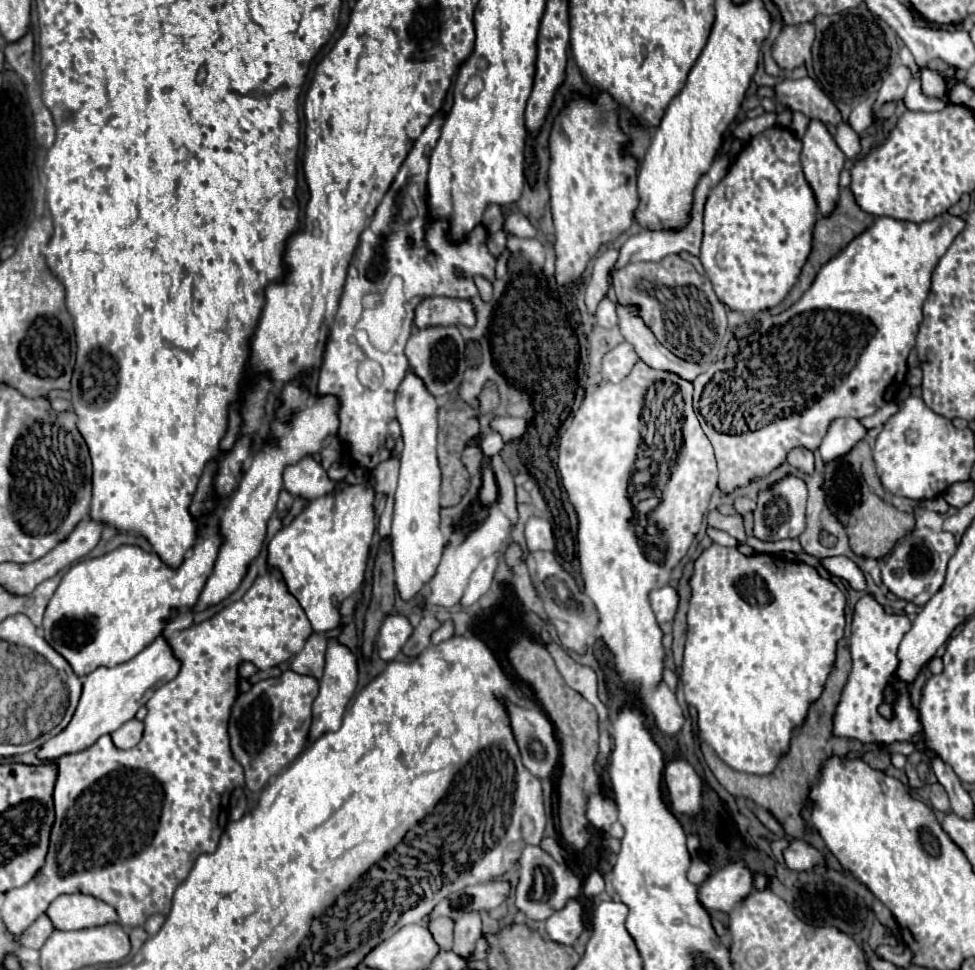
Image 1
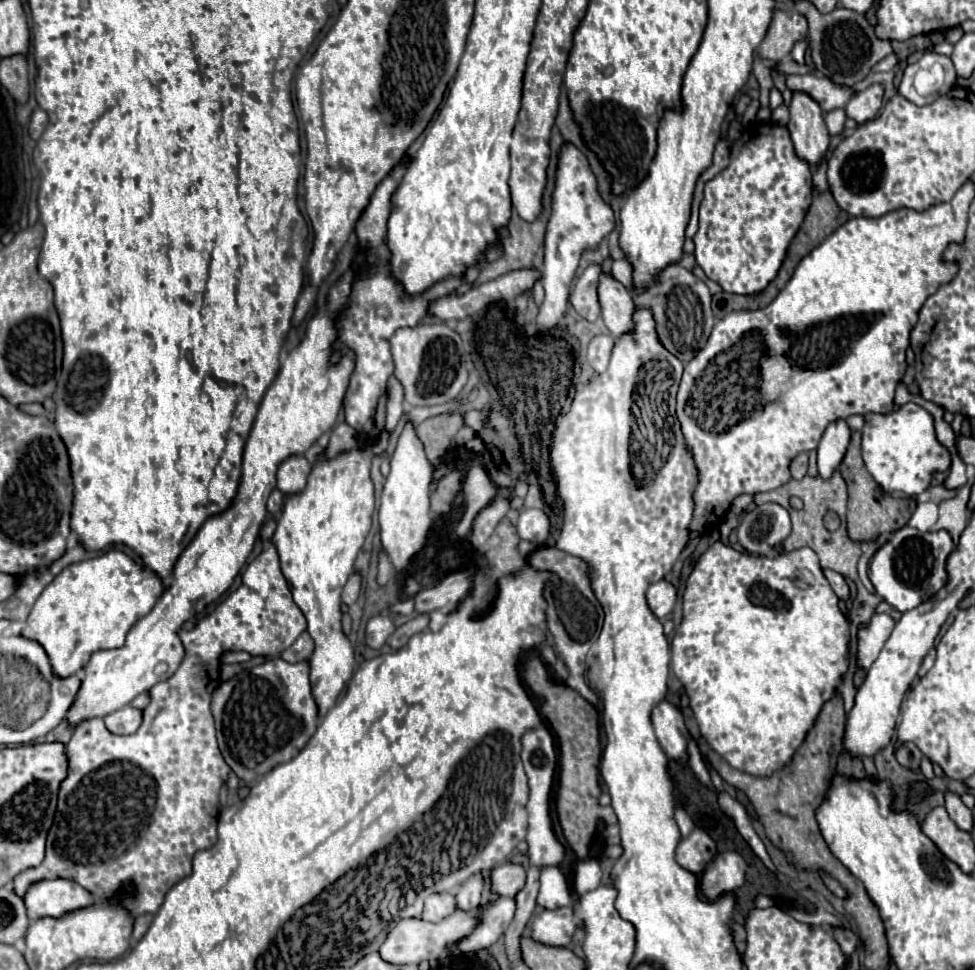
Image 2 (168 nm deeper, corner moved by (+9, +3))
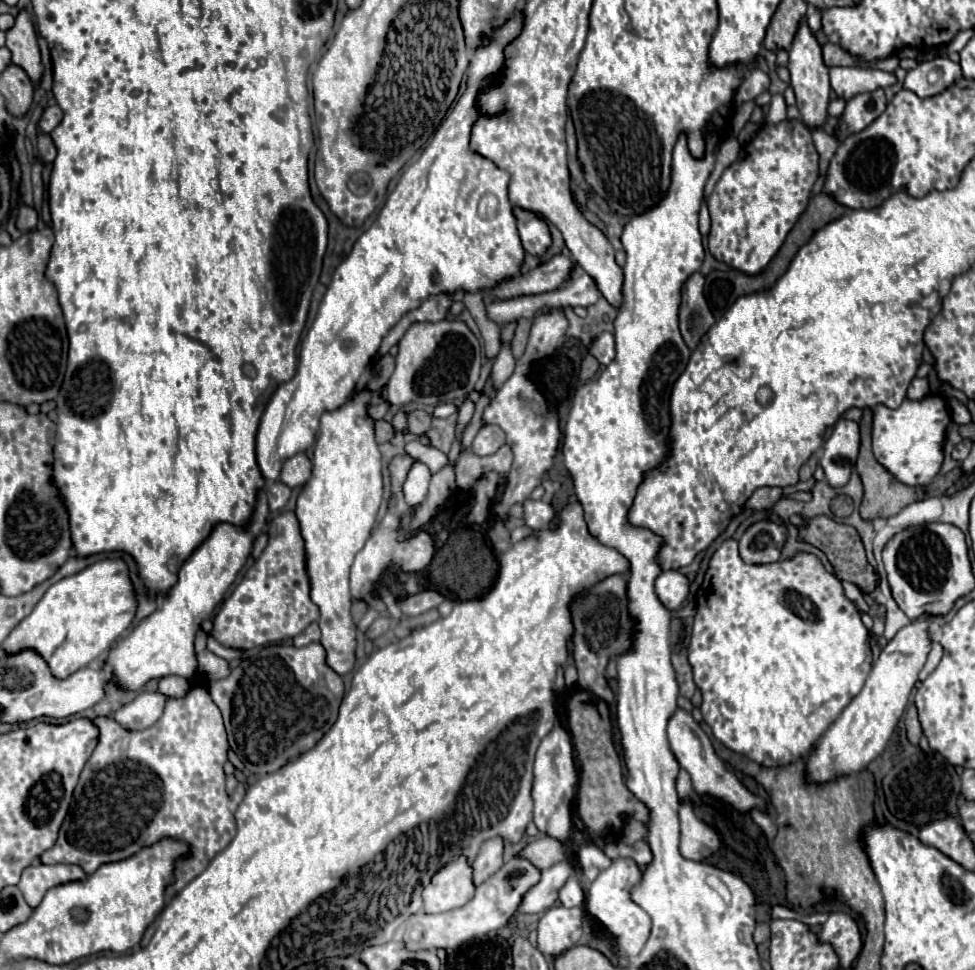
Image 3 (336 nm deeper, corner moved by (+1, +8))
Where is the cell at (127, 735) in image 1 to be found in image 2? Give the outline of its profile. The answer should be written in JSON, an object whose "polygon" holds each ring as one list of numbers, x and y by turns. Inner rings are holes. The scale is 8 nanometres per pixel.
{"polygon":[[125,706,125,708,119,708,111,714,107,714,105,716,105,726,113,734,133,734,141,726,141,720,143,720,141,710,137,710,133,706]]}

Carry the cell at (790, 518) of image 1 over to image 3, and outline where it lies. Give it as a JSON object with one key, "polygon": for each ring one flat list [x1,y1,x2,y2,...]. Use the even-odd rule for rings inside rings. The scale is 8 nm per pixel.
{"polygon":[[771,519,753,523,739,541,739,553,747,563,773,563,787,541,787,527]]}

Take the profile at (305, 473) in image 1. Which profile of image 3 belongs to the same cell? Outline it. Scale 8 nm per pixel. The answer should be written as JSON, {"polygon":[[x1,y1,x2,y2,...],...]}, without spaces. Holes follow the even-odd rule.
{"polygon":[[297,453,283,463,279,479,289,487,299,487,305,485,309,477,311,477,311,459,305,453]]}

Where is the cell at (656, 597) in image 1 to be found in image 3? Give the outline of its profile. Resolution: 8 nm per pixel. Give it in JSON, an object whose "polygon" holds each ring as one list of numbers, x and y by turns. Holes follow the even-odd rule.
{"polygon":[[665,571,655,581,655,593,669,611,675,611,689,595,689,581,679,571]]}

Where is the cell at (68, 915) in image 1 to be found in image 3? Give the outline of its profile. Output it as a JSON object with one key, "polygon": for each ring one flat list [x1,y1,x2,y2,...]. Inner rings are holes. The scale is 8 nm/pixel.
{"polygon":[[29,865,19,881,19,889,29,903,31,909,35,909,41,903,41,897,53,889,53,885,65,885,65,881,83,881,85,873,77,865]]}

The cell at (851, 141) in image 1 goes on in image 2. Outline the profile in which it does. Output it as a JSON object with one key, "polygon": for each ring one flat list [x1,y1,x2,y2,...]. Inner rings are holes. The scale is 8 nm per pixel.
{"polygon":[[837,108,837,110,831,110,825,114,825,126,831,136,839,134,843,130,843,124,845,124,845,110]]}

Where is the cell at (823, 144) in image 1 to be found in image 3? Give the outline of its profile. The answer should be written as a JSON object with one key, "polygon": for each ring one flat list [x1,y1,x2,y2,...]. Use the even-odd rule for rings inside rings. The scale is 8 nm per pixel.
{"polygon":[[801,23,795,41,789,49,789,65,787,65,789,73,791,73,791,87,795,91,797,97,797,109,801,113,801,121,805,123,805,127,809,129,819,129,825,125,827,121,827,107,829,107,829,97,831,97,831,87,829,87,829,75,827,75,827,67,823,65,821,59,821,47,815,39,815,35,809,31,807,23]]}

